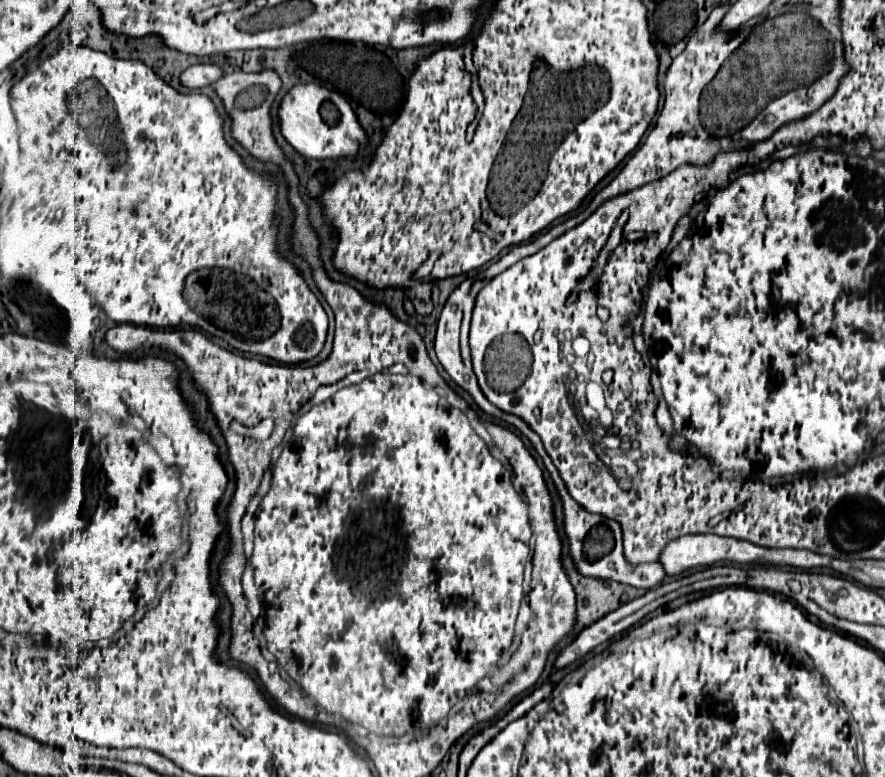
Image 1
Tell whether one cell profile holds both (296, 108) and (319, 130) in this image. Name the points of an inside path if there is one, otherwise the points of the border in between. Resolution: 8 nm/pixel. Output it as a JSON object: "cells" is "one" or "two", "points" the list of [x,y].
{"cells":"one","points":[[310,117]]}

